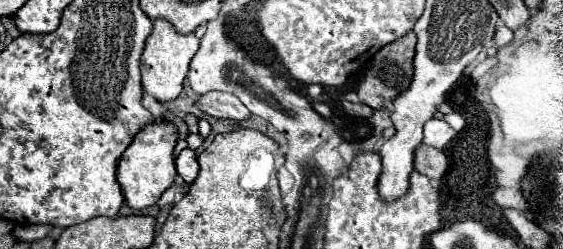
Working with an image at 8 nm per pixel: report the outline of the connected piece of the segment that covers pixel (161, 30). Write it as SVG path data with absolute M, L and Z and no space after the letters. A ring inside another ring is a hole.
M156 20L154 30L146 40L146 48L142 54L140 62L140 72L142 72L142 90L150 96L154 96L158 102L170 102L176 100L182 92L184 78L188 74L190 58L198 50L198 38L194 34L180 34L168 26L166 20Z

